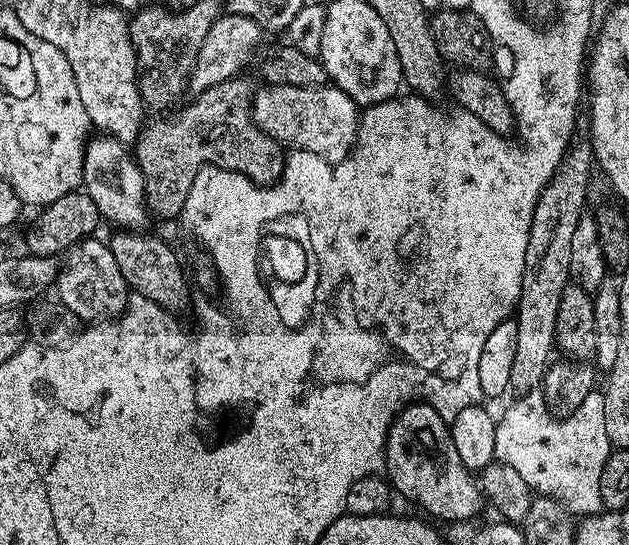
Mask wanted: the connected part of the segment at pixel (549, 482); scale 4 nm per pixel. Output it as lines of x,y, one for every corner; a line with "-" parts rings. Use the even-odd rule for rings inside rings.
540,389
524,391
517,398
496,421
494,457
514,468
534,493
562,502
571,514
602,513
599,476
611,452
604,393
589,394
579,408
561,417
550,412

